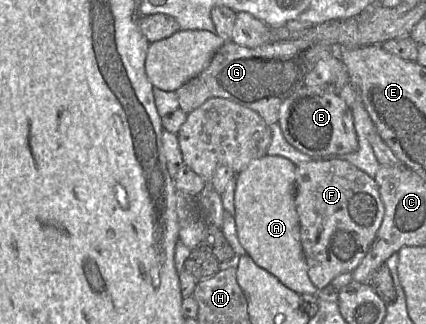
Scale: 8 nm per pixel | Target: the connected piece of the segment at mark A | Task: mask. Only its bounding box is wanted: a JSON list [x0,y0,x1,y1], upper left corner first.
[234,155,318,295]

